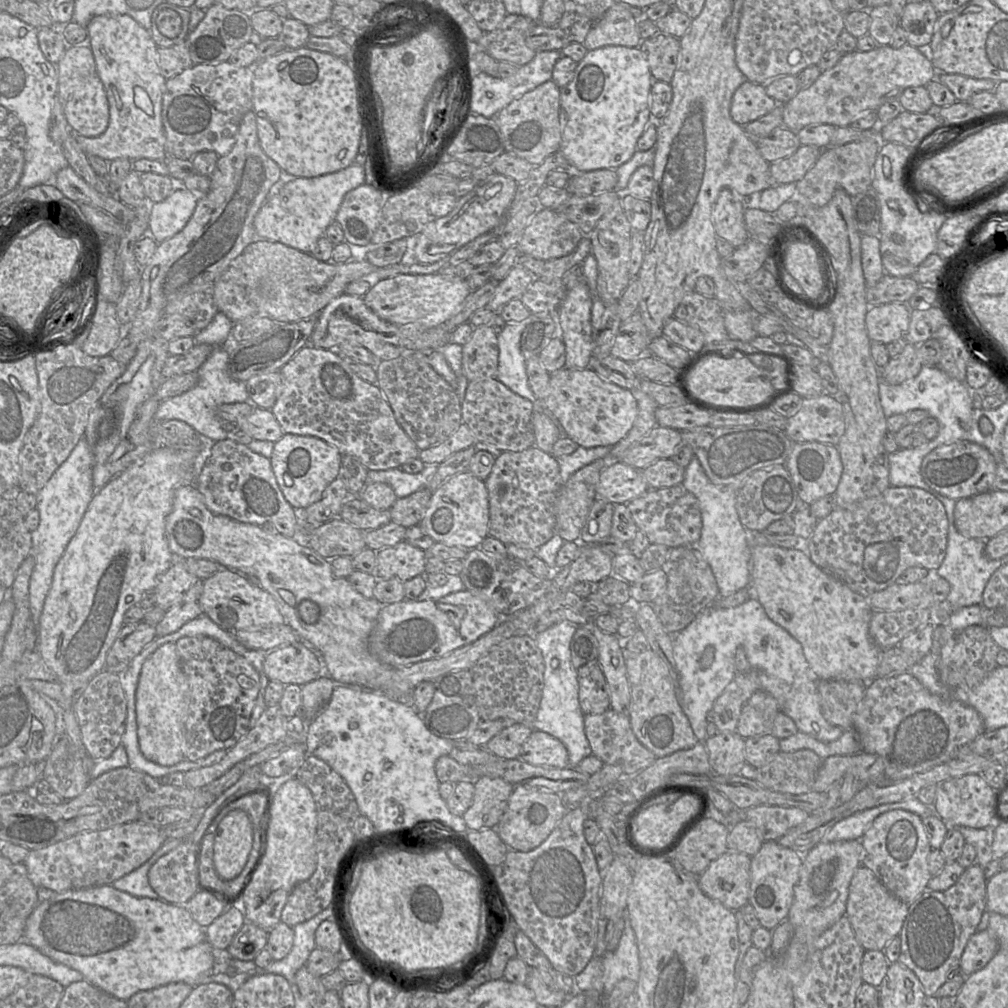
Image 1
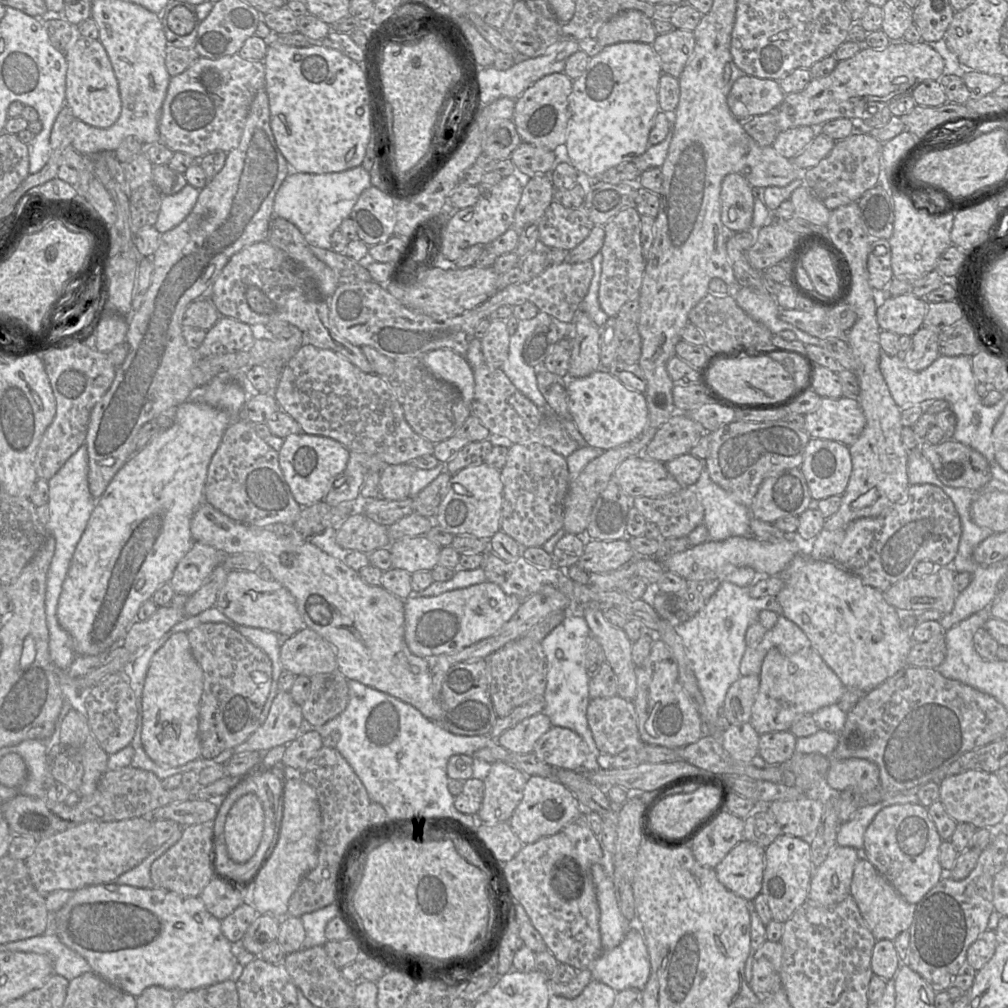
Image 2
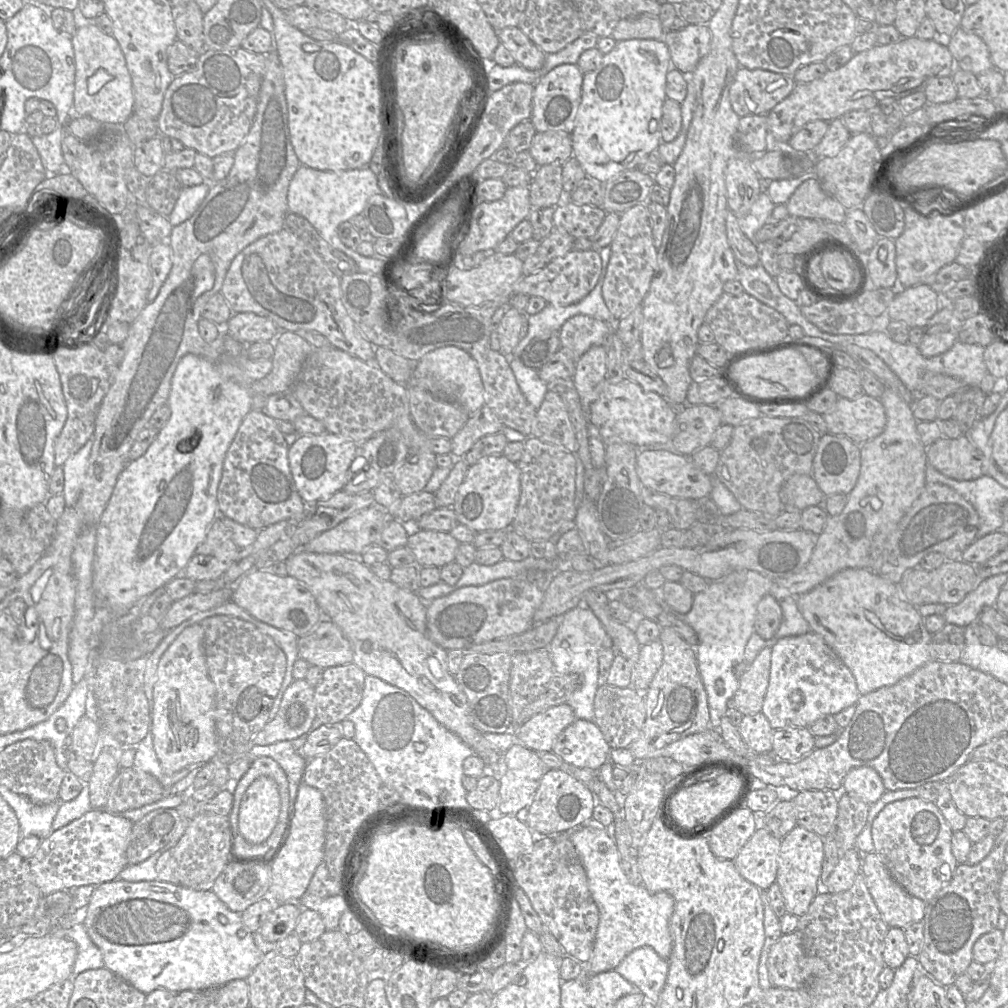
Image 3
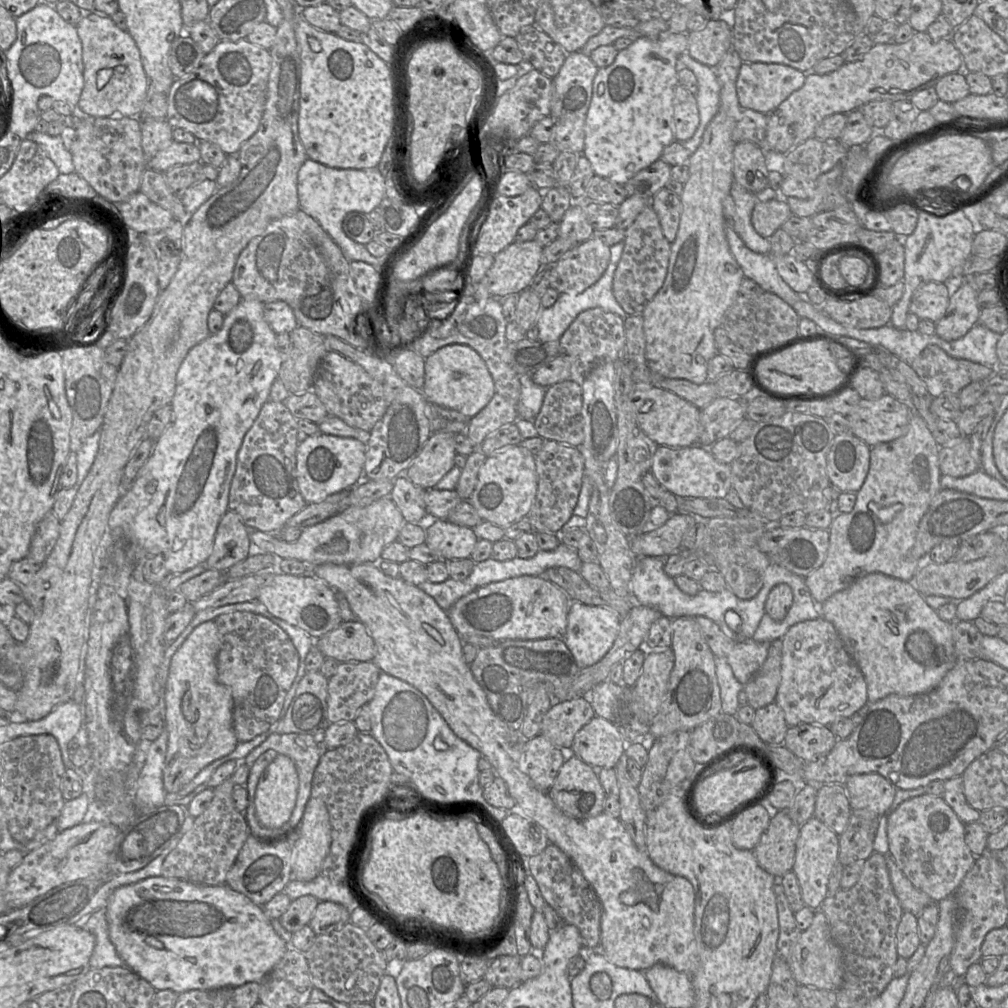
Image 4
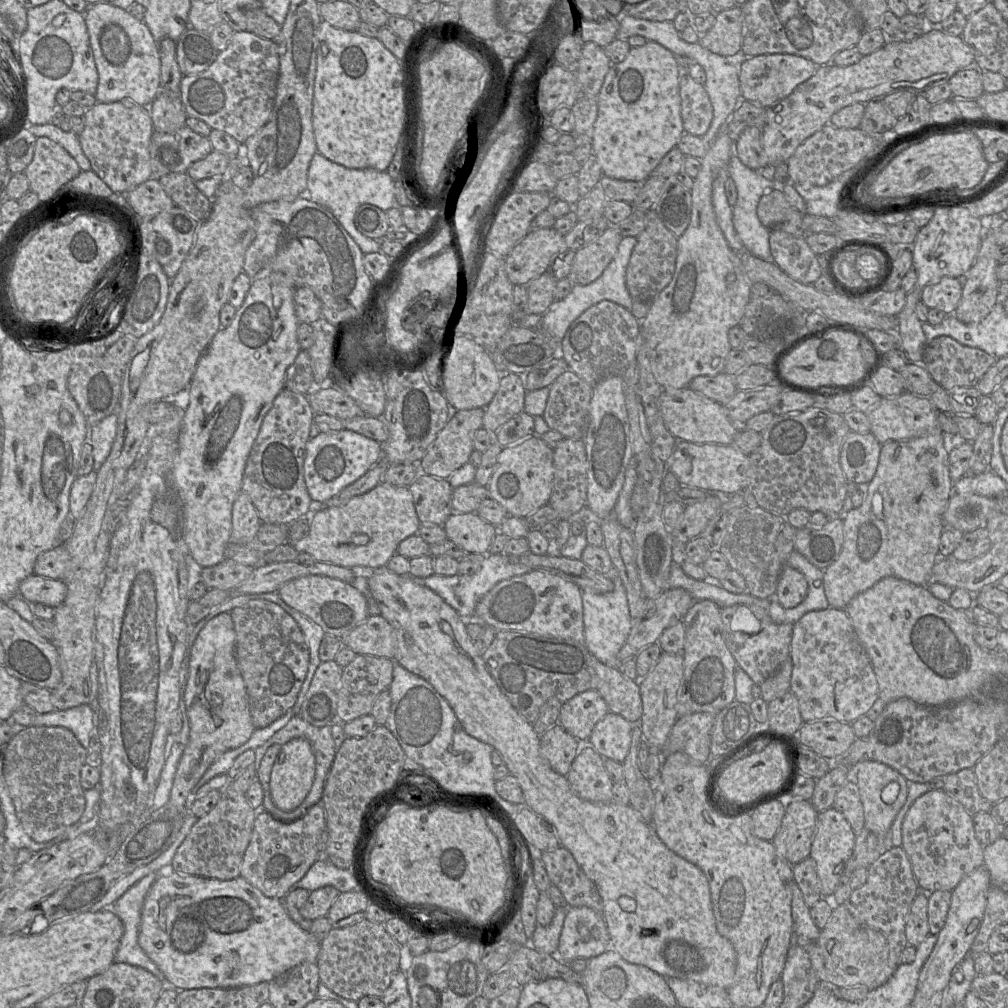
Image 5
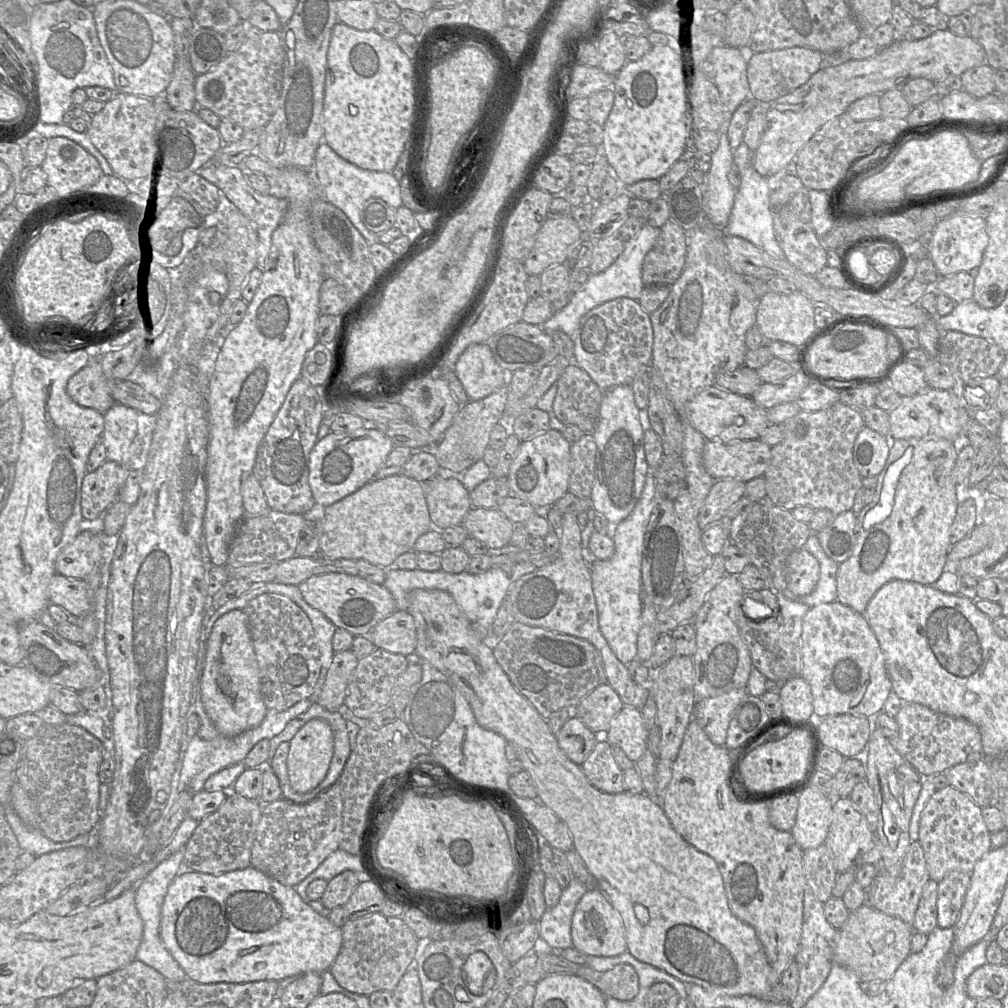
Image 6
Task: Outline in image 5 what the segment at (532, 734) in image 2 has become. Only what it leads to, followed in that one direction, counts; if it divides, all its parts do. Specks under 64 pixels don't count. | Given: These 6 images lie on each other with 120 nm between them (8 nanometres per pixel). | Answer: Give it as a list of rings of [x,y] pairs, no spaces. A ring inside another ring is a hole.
[[[590,689],[562,704],[558,724],[580,741],[587,741],[595,725],[608,713],[605,700],[597,690]]]

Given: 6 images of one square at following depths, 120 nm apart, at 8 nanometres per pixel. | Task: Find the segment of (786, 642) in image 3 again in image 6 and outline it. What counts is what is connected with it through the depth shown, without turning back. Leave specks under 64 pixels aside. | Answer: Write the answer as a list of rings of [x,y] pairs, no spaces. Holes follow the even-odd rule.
[[[837,600],[811,607],[802,622],[801,654],[800,676],[810,684],[815,720],[839,714],[873,718],[883,710],[892,683],[884,654],[864,614]]]

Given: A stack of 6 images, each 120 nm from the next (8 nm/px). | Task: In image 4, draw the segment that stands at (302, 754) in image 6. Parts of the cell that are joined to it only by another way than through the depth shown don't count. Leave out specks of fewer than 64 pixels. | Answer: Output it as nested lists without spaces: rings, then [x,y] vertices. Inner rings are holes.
[[[283,754],[263,771],[254,798],[249,798],[247,813],[253,813],[259,823],[269,829],[283,826],[296,805],[299,778],[292,759]]]

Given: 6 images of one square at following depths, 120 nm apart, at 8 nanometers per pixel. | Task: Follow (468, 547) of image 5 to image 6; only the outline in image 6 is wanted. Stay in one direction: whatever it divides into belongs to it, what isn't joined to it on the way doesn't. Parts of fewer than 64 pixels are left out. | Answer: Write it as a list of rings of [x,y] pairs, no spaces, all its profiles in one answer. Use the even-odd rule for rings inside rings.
[[[472,508],[461,525],[467,530],[469,537],[495,550],[510,543],[516,526],[496,508]]]

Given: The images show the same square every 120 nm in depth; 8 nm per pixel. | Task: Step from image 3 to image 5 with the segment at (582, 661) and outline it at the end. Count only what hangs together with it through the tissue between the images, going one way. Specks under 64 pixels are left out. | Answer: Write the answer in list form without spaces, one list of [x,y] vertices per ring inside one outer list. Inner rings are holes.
[[[613,567],[606,576],[614,583],[614,589],[605,594],[582,592],[584,645],[588,651],[600,662],[618,668],[617,654],[625,644],[632,628],[626,590]]]

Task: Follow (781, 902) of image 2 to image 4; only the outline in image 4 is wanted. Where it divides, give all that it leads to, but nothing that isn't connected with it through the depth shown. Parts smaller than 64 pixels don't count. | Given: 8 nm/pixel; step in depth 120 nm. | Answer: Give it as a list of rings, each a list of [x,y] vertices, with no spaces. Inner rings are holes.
[[[816,817],[800,827],[796,842],[796,856],[792,871],[795,873],[806,906],[818,909],[828,895],[828,882],[833,867],[839,861],[839,836]]]

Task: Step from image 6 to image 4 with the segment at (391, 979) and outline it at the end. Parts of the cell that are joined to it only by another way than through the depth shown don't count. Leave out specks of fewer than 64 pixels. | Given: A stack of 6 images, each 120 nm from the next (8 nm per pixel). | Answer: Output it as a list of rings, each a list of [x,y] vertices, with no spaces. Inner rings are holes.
[[[350,922],[328,934],[317,935],[305,957],[314,987],[347,1004],[372,1003],[388,964],[383,951],[376,948],[367,936],[366,929]]]

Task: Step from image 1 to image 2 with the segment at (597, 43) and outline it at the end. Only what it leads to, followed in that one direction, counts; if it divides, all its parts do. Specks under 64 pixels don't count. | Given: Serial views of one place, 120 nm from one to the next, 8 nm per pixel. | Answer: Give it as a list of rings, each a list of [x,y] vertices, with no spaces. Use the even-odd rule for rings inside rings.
[[[626,10],[604,23],[597,33],[596,40],[603,47],[620,42],[652,45],[657,35],[652,19],[638,10]]]

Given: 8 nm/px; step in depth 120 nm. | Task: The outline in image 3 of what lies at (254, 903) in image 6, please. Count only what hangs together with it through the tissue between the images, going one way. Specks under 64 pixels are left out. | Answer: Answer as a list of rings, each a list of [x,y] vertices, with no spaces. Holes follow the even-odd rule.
[[[116,879],[111,882],[102,883],[96,886],[90,898],[87,915],[83,924],[91,940],[102,952],[105,962],[104,968],[108,968],[145,995],[156,989],[166,989],[174,994],[185,990],[206,990],[222,986],[232,980],[246,979],[264,957],[264,953],[255,944],[254,933],[243,924],[241,913],[231,911],[211,890],[194,890],[169,882],[158,880],[128,882]]]

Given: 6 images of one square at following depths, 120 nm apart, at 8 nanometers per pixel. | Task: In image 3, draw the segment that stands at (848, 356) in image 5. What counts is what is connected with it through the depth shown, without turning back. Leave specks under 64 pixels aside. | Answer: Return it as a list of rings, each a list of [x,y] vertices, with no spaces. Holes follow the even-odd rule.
[[[783,349],[735,361],[726,368],[722,377],[738,394],[754,400],[792,398],[804,395],[819,380],[803,354],[797,349]]]

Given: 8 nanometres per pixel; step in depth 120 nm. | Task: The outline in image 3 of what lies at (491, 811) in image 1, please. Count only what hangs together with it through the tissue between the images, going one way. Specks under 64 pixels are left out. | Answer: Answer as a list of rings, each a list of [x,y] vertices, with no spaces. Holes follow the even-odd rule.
[[[521,743],[514,744],[504,754],[505,773],[500,777],[499,811],[515,815],[528,808],[535,796],[543,775],[549,768],[539,754]]]

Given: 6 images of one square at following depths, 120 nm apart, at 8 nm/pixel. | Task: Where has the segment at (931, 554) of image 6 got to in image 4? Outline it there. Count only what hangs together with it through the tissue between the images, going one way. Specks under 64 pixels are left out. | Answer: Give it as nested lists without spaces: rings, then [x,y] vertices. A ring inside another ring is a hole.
[[[916,411],[910,414],[905,435],[871,447],[869,471],[862,487],[856,493],[854,508],[848,513],[834,514],[828,528],[829,547],[825,561],[818,569],[805,576],[805,583],[815,601],[823,603],[834,593],[846,589],[857,579],[870,573],[880,572],[906,582],[913,579],[923,563],[911,555],[918,526],[931,501],[942,489],[939,448],[927,424]]]

